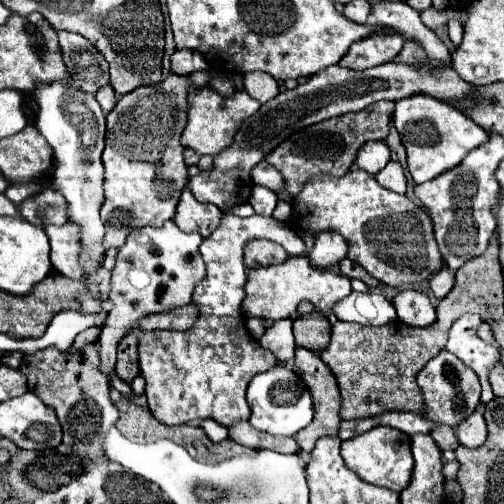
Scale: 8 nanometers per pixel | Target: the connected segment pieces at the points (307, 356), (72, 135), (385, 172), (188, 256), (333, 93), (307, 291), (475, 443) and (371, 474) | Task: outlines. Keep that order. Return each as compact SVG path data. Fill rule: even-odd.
M298 348L296 350L296 358L294 358L294 370L300 372L300 376L304 376L304 382L308 384L308 388L312 392L312 400L316 404L316 416L314 416L312 424L308 428L304 428L304 432L296 434L296 442L300 444L300 448L310 452L310 450L314 450L314 446L316 446L316 442L320 438L338 434L338 426L342 422L342 418L340 418L340 402L342 402L342 398L340 398L340 390L338 390L336 378L332 376L332 370L320 360L318 354L314 354L314 352L306 350L306 348L304 350Z
M60 82L38 86L34 96L38 104L36 128L48 140L56 156L50 188L58 190L66 198L68 220L80 228L80 266L84 270L84 290L76 292L76 302L80 304L82 314L96 314L102 312L102 294L96 290L94 278L104 258L104 224L100 220L100 208L104 204L104 114L92 94L86 94L74 86L64 86Z
M390 160L378 174L376 180L380 186L384 186L386 190L392 190L396 194L406 194L406 176L402 166L396 160Z
M168 220L160 228L144 226L128 236L126 244L118 250L116 266L112 270L112 310L98 338L100 372L104 376L110 378L114 374L116 346L120 338L130 330L130 324L138 322L142 316L168 312L172 308L190 304L196 284L204 278L204 262L198 252L200 244L202 238L196 232L180 232L180 228L172 220Z
M388 62L380 64L374 68L368 68L364 72L344 68L344 66L328 66L314 76L306 84L296 86L294 90L282 90L276 98L270 102L262 104L256 114L246 118L242 122L242 128L236 132L234 142L226 146L222 152L214 156L214 164L208 170L200 170L196 176L190 176L186 188L192 190L194 198L198 202L212 202L216 204L222 212L232 210L238 204L248 202L254 182L250 178L252 168L264 160L278 144L288 140L288 134L292 136L300 128L306 128L310 124L328 120L328 118L338 118L348 112L358 112L378 100L402 100L410 96L432 96L436 100L448 100L456 98L462 102L468 102L466 96L470 94L470 84L460 80L460 76L450 68L444 66L438 72L430 74L426 70L418 70L408 64L398 64L398 62Z
M290 256L290 260L286 260L284 264L250 270L242 310L246 316L256 316L264 320L294 318L296 306L302 300L310 300L320 312L330 312L332 304L336 304L340 298L348 296L350 292L352 292L350 278L342 274L332 274L330 270L310 266L306 256Z
M474 412L470 418L462 420L456 428L454 434L462 446L468 448L478 448L486 440L486 422L480 412Z
M376 426L362 436L342 442L342 458L346 466L354 470L362 480L394 492L402 492L408 486L414 466L414 458L410 452L410 436L404 436L404 432L388 426Z

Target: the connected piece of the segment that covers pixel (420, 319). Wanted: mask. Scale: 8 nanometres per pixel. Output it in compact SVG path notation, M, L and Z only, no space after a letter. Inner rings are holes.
M402 290L392 300L398 318L410 326L428 326L436 320L432 300L418 290Z

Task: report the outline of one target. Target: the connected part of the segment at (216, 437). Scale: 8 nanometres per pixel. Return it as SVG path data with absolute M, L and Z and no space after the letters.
M204 420L200 426L212 442L220 442L220 440L228 438L228 430L224 426L220 426L218 422L214 422L214 420Z

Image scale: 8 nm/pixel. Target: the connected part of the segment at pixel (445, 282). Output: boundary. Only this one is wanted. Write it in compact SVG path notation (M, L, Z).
M450 268L440 270L440 272L434 274L432 280L430 280L430 290L432 290L432 294L434 294L438 300L442 300L442 298L452 290L452 286L454 286L454 272L452 272Z

